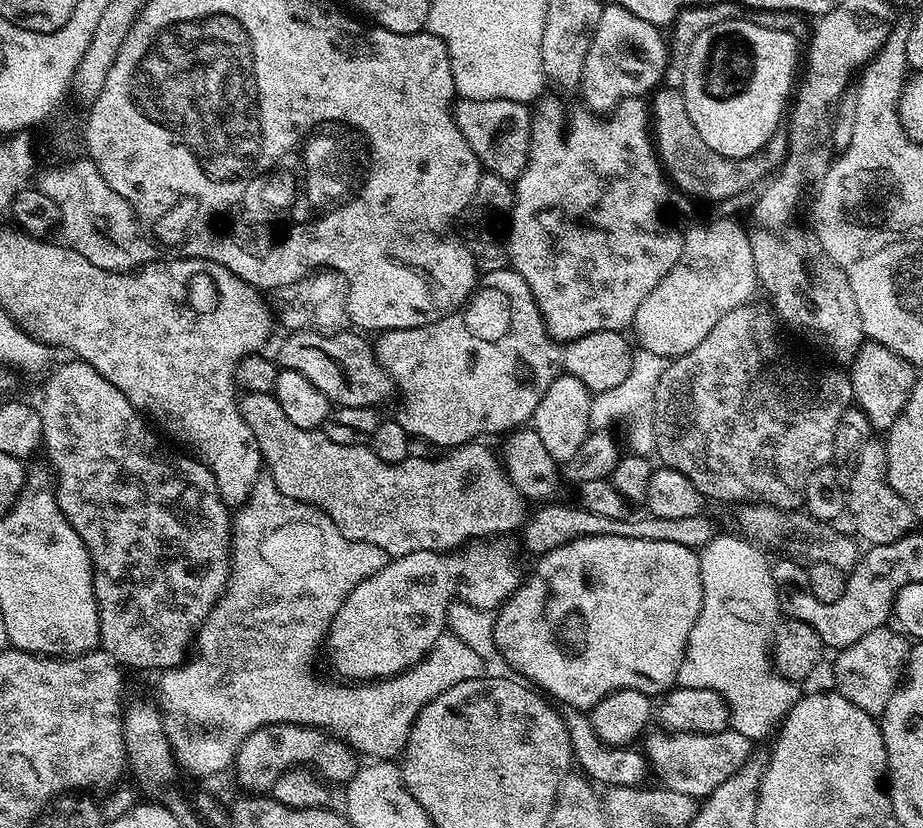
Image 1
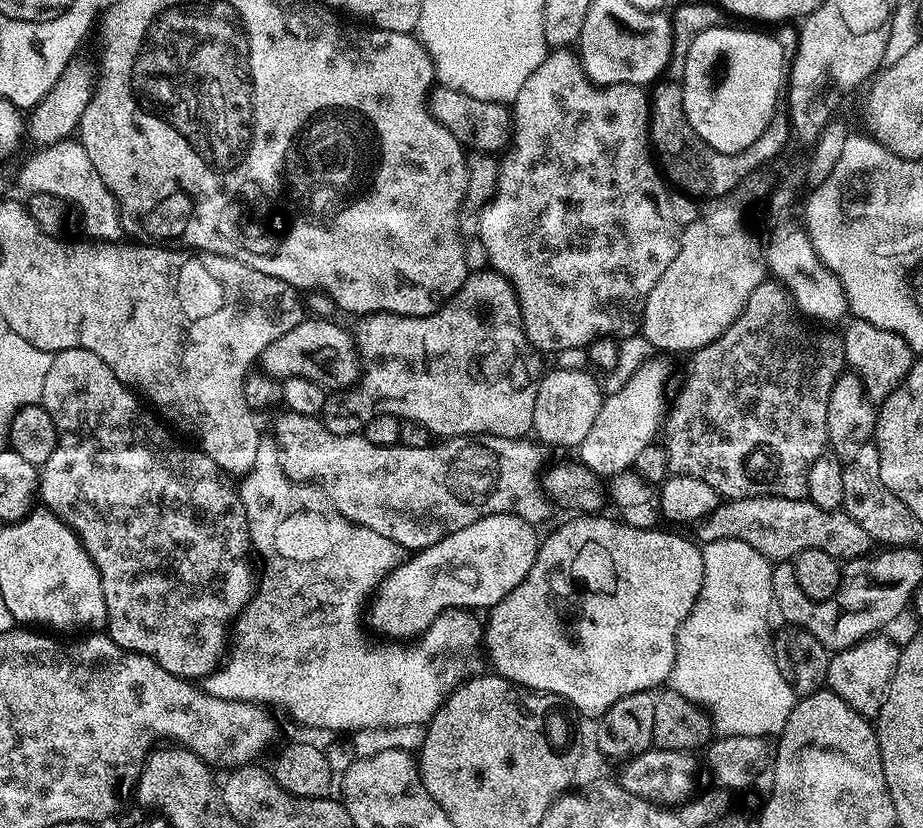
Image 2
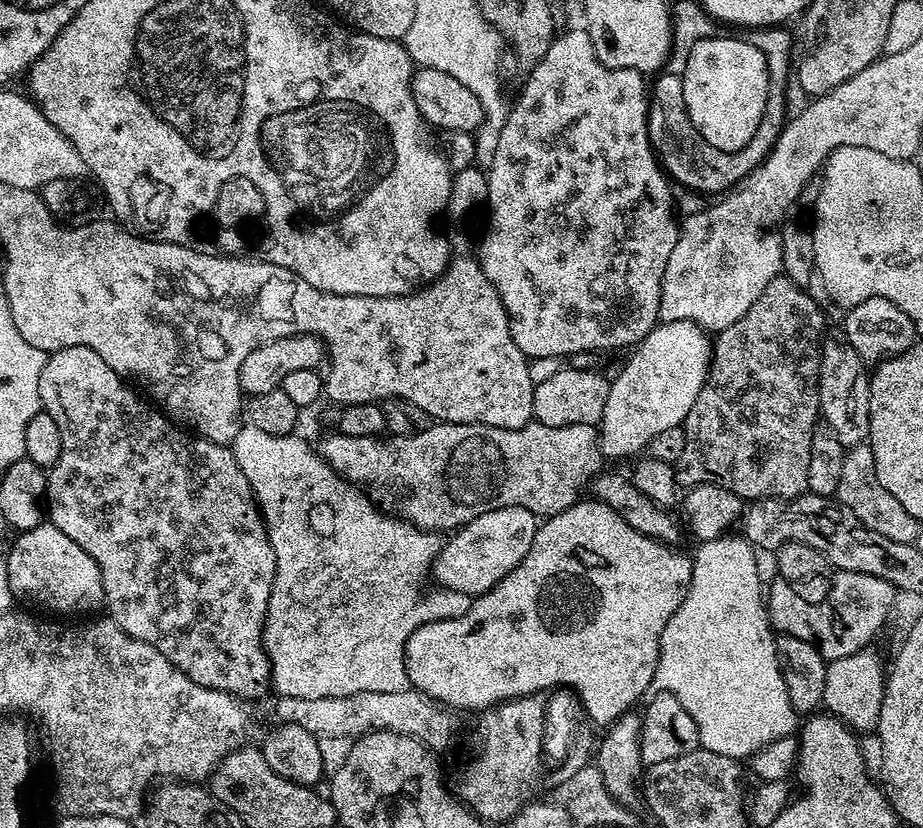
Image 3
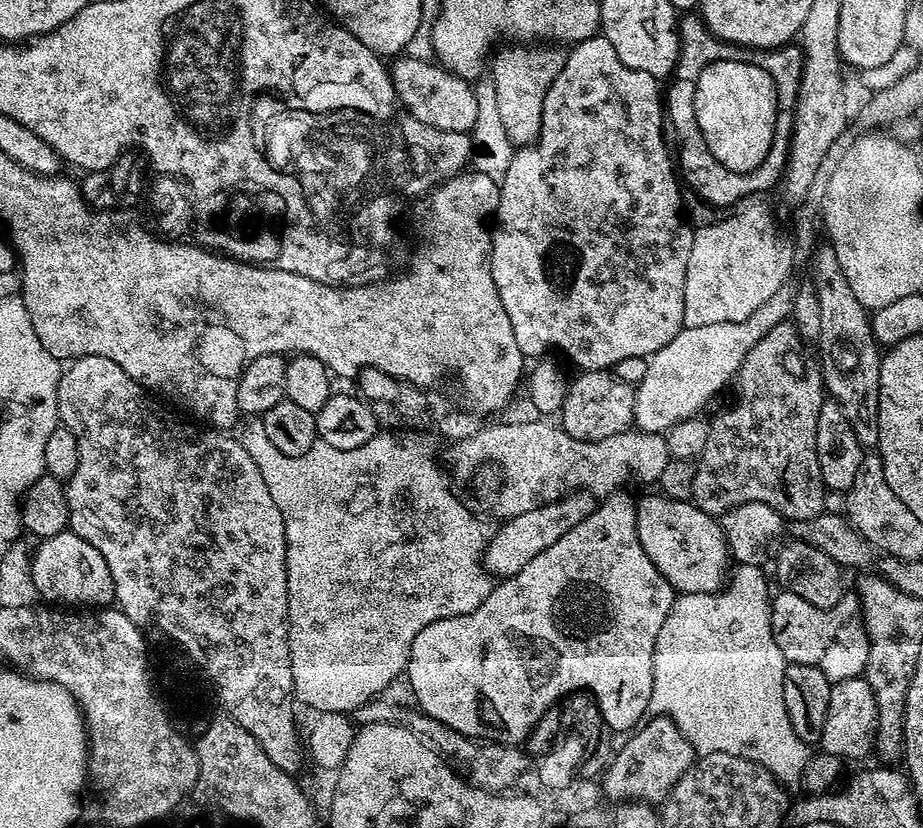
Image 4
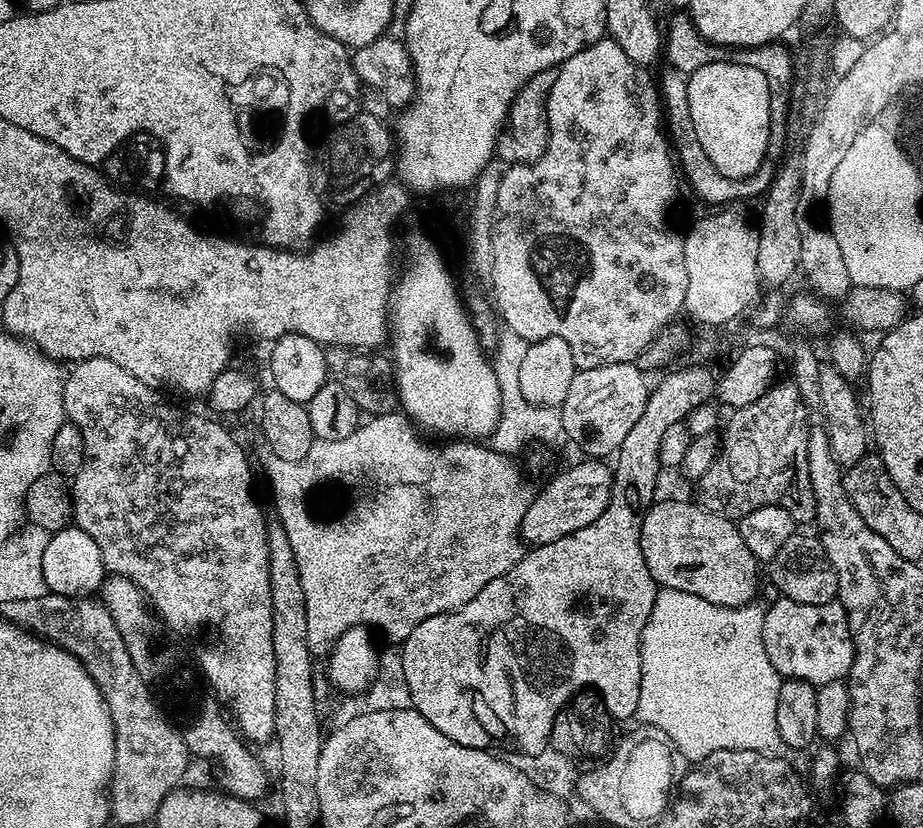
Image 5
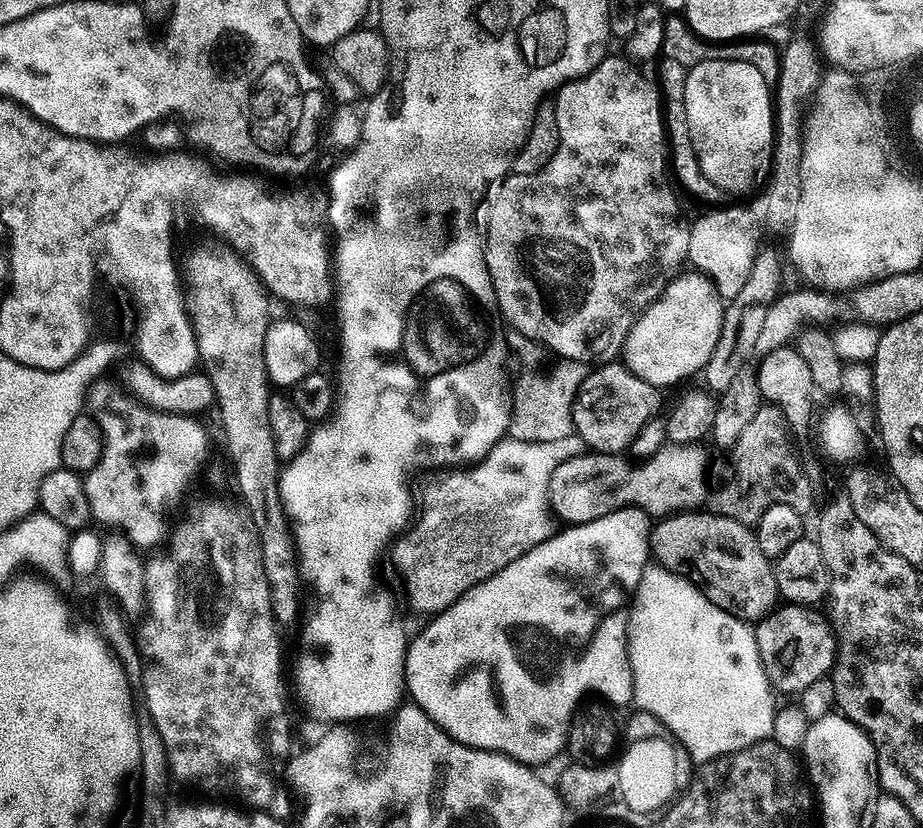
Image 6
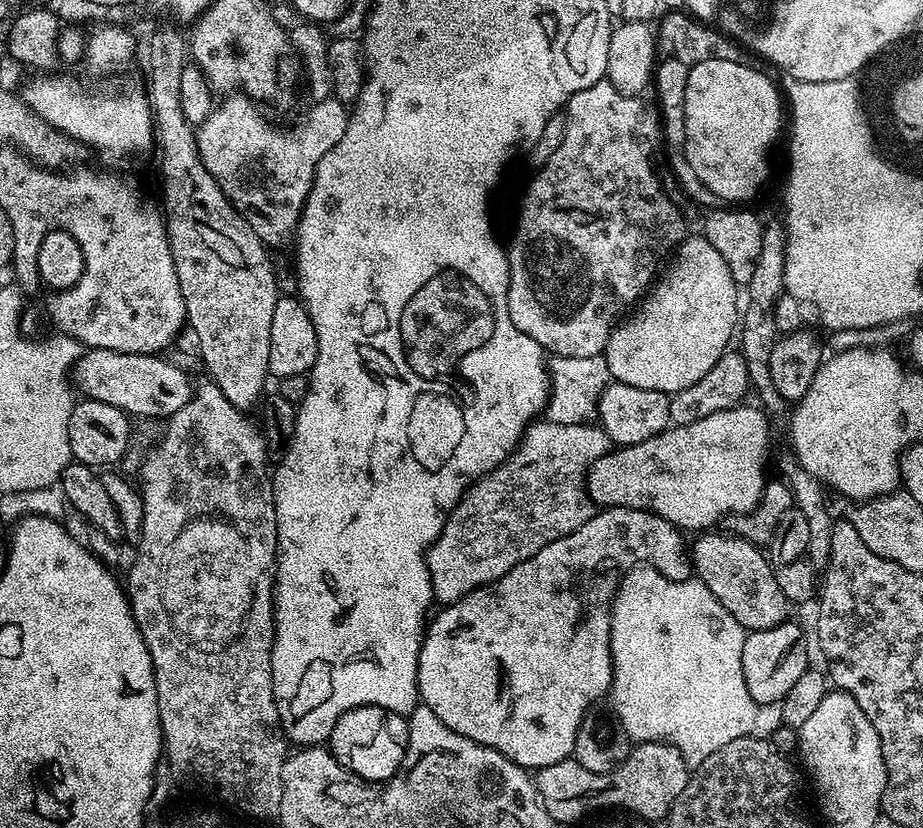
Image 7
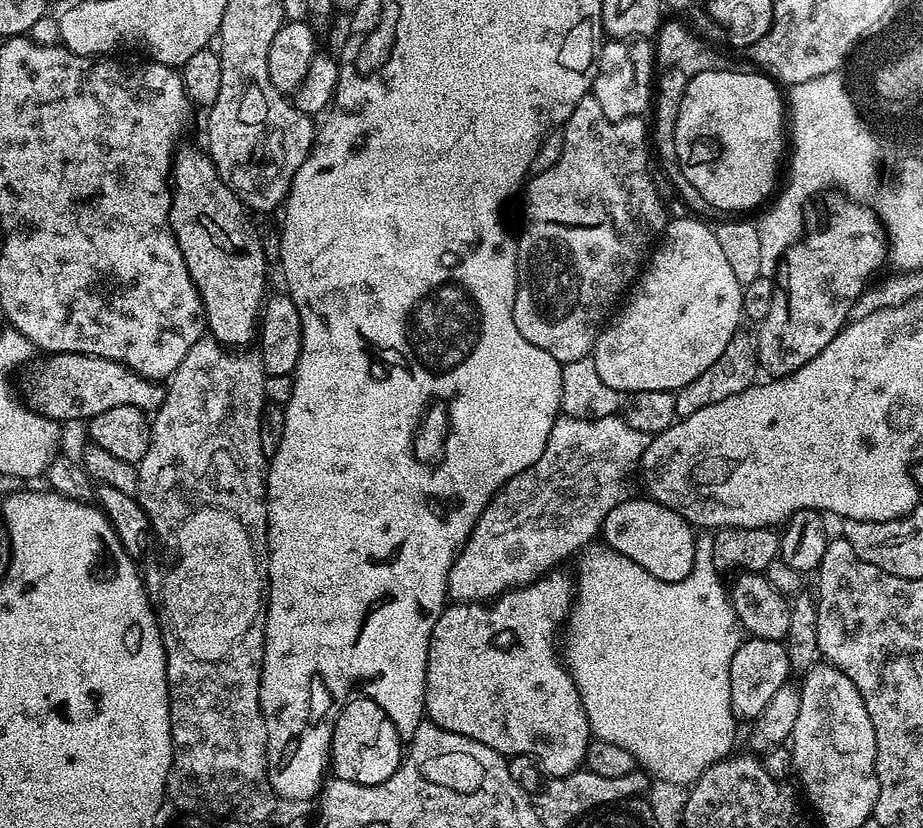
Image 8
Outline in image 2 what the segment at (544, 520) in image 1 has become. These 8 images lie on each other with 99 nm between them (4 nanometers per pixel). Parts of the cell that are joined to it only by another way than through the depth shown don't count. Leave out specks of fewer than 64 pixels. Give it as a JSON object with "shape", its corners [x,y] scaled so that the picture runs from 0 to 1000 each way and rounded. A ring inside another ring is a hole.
{"shape":[[[818,599],[817,601],[804,601],[803,604],[784,604],[777,607],[772,618],[753,634],[753,651],[759,658],[779,652],[803,652],[808,659],[817,659],[821,669],[826,669],[833,679],[854,679],[869,664],[895,664],[905,676],[918,679],[928,676],[932,671],[941,670],[946,665],[947,653],[925,626],[921,626],[913,616],[891,616],[878,603],[857,604],[846,599]]]}

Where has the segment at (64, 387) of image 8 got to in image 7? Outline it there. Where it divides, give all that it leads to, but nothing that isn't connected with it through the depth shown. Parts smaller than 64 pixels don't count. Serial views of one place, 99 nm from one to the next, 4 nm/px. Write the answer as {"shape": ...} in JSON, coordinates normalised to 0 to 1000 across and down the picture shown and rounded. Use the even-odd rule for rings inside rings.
{"shape":[[[96,420],[80,441],[80,464],[88,479],[128,490],[140,504],[161,502],[177,508],[197,495],[210,472],[209,460],[204,460],[203,452],[178,434],[182,432],[173,428],[132,428],[128,423]]]}

